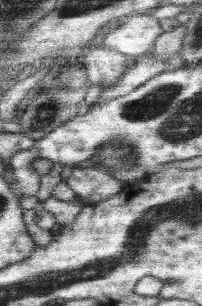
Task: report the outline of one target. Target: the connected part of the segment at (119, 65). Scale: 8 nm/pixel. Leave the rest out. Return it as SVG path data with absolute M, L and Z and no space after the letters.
M99 41L89 46L78 61L87 72L87 86L99 84L102 91L113 86L129 69L130 59L126 55L103 46Z

